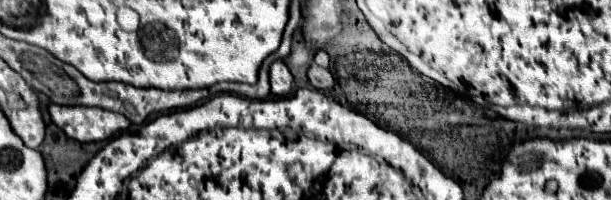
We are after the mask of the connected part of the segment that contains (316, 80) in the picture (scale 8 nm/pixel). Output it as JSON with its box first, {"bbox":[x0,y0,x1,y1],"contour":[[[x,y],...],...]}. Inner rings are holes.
{"bbox":[308,64,334,90],"contour":[[[312,64],[310,70],[308,70],[308,78],[310,78],[310,84],[316,88],[316,90],[328,90],[334,86],[334,78],[330,74],[330,70],[318,66],[318,64]]]}

